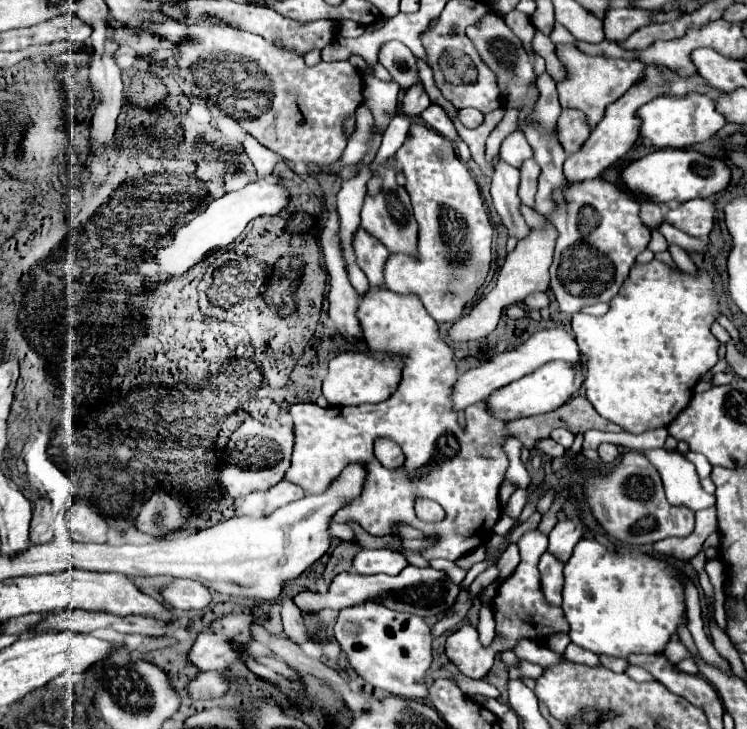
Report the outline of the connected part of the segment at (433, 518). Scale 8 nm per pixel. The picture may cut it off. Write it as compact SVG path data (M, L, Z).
M419 499L415 503L415 511L417 511L417 517L427 523L437 523L437 521L445 519L445 511L441 509L441 505L435 501L429 501L429 499Z

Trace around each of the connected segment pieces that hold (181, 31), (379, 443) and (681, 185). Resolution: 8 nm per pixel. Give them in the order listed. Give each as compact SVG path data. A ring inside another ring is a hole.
M165 23L165 25L159 25L159 27L155 27L155 31L157 31L159 35L171 37L175 43L179 43L181 37L185 35L185 27L181 27L181 25L177 25L177 23Z
M377 439L375 441L375 457L389 469L395 469L399 465L403 465L403 453L401 449L387 439Z
M659 149L653 151L633 163L629 163L619 179L627 187L627 191L635 193L637 197L649 199L653 203L683 203L697 197L709 197L727 187L731 177L729 167L715 157L701 155L697 151L685 149Z

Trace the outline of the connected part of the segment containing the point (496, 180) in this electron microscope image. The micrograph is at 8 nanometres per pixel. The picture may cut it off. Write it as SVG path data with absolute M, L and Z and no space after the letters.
M499 159L493 171L493 179L491 179L493 207L501 215L503 223L507 225L509 235L523 239L529 233L529 227L523 223L523 217L519 213L521 201L517 197L517 187L519 187L519 169Z

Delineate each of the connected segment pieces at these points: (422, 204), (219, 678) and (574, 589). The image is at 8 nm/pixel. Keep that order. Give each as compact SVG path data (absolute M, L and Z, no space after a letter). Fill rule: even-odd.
M411 123L407 139L395 157L407 179L405 189L419 223L419 259L391 253L385 263L385 285L395 293L415 293L437 323L451 323L473 301L491 267L493 225L487 215L487 205L481 199L475 179L457 159L453 143L437 131L421 123ZM451 227L459 227L459 237ZM461 245L465 247L465 255L453 261L451 253L457 253Z
M219 671L211 673L199 673L191 683L189 683L189 695L193 699L203 699L203 697L219 697L227 691L227 677Z
M581 539L569 563L565 565L563 587L563 615L569 623L569 637L575 645L593 653L605 653L613 657L627 657L629 653L657 653L663 651L677 625L685 621L685 597L681 583L673 577L673 567L661 559L655 559L635 547L619 547L617 553L607 551L595 539Z

